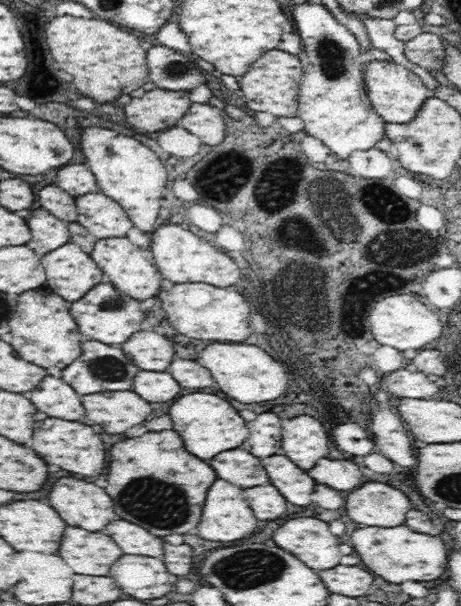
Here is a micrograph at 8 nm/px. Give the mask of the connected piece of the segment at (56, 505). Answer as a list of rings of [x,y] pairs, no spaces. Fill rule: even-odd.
[[[61,477],[55,481],[49,491],[49,505],[67,525],[87,531],[103,531],[117,519],[111,497],[101,487],[75,477]]]

